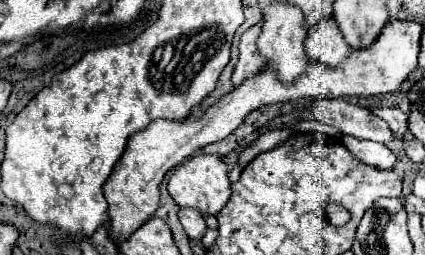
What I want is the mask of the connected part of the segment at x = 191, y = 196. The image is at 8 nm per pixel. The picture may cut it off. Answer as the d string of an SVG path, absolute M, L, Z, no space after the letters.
M201 154L201 156L187 160L185 164L181 164L175 170L175 174L171 176L171 180L167 184L167 190L177 206L197 208L203 216L217 216L231 196L229 170L219 158L215 158L211 154Z

